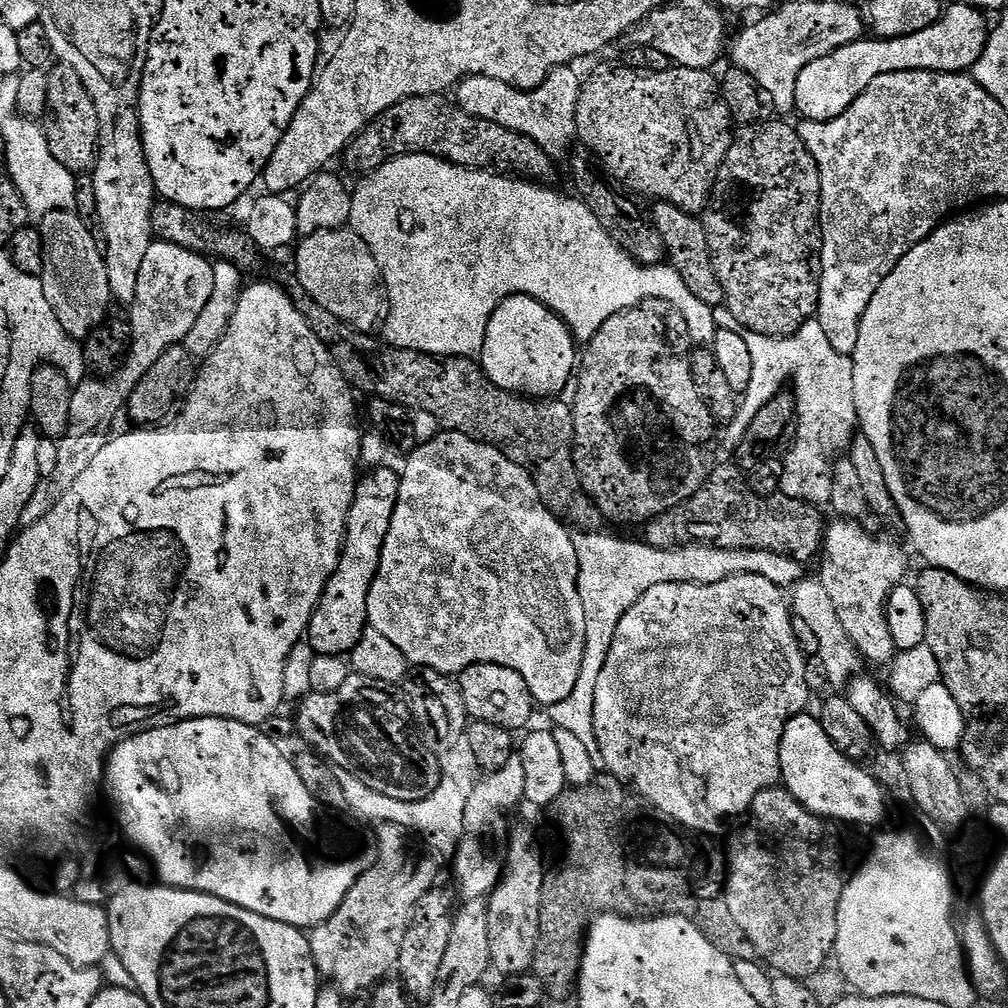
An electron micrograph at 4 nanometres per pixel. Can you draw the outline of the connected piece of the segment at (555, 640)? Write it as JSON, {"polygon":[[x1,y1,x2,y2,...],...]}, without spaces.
{"polygon":[[441,431,432,440,425,440,419,446,411,449,407,453,408,461,405,462,404,468,400,472,400,489,398,490,398,506,394,506,394,518,390,518,390,530,386,534,386,542,382,546,382,558,378,566,378,574,374,578,374,582,370,586,370,598,368,599,368,623,371,628,378,630,378,634,382,634,385,638,390,638,390,642,394,642,394,646,398,646,398,650,402,650,402,654,406,654,409,665,416,664,423,670,428,672,442,672,445,674,459,674,466,671,470,666,475,664,497,664,498,666,506,666,510,670,514,670,518,674,522,674,522,678,526,682,526,686,530,690,533,701,537,705,551,706,562,702,562,698,570,696,570,690,574,690,574,686,580,677,582,670,582,658,584,657,584,647,586,646,586,610,582,610,582,598,578,594,578,556,574,550,574,542,572,541,573,533,566,527,564,521,559,520,552,511,542,502,542,498,536,489,536,483,532,481,532,476,525,470,521,464,515,464,510,458,506,458,501,452,483,444,477,440,471,440,462,435,461,432]]}

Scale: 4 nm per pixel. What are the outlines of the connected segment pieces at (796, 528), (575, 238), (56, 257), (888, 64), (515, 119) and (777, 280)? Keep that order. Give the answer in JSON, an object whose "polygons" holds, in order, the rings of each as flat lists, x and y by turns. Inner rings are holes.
{"polygons":[[[735,463,713,467,709,478,689,498,676,507,643,525,643,543,652,548,715,545,718,548,746,548,783,552,808,566,821,555,824,547,826,519,819,507,783,494,759,496,754,494,749,477,735,468]],[[397,156,388,158,381,163,375,172,365,175,364,180,352,192,352,219,350,228,362,236,362,239,373,254,376,255,378,266,381,267,381,274,384,276,385,286,389,294,389,316,382,325,382,339,395,348,406,350,418,350,431,356,466,356,469,358,479,357,484,339,486,338,486,326,494,314,494,310,508,296,532,296,538,302,547,306,555,316,563,320,564,325,570,329,577,341,587,342,598,334,605,322,614,318,627,308,633,308,641,304,643,300,661,300,670,302,686,318,688,323,688,334,696,346,711,346,716,337,716,314,714,309,706,306,686,286,682,274,674,270,671,264,640,264,632,256,627,256,624,249,617,244,616,240,608,231,594,218,592,211,587,208,583,200,573,198,571,195,559,196,551,192,551,187,541,186,536,182,529,182,523,178,513,178,508,174,499,172,482,172,478,168,463,168,452,164,449,160,439,160,436,156]],[[54,210,50,214,39,217,38,227,44,247,44,272,38,279,44,287,46,302,50,302,58,322,62,322,62,330,66,330,66,334,70,334,75,340,83,342,94,329,99,328,109,319,108,307,113,307,114,304,101,241,97,237,97,241,92,237,92,232,88,229,91,227,84,217,72,210]],[[956,2,953,8,945,7,936,23,926,30,918,30,909,36,899,36,893,40,883,38,865,38,854,42,850,46,842,46,826,58,818,58,798,74,796,87,796,112,805,120,833,120,841,116,856,99,882,74,891,72,909,72,910,70,928,70,930,72,962,72,967,73,982,58,984,47,988,45,990,24,987,24,985,13,978,8,966,6,963,2]],[[572,66,555,68,538,87,532,88,529,92,500,82,498,78,466,76,455,87,454,100,458,107,474,118,498,122,498,126,506,126,506,130,514,130,538,142,538,146,542,146,542,150,548,156,567,157,577,139,576,111,582,83,582,76,574,69]],[[780,118,764,120,760,124,743,125,733,135,732,145,722,162,722,166,716,175,716,181,712,187,712,195,708,198,708,207,702,213,704,229,710,242,714,270,718,274,718,282,722,282,724,291,724,304,734,314,737,325,749,333,757,332,760,336,780,336,776,338,787,338,804,325,807,320,813,319,820,297,820,255,822,254,822,234,820,233,820,171,816,160,806,150,799,131,792,128]]]}

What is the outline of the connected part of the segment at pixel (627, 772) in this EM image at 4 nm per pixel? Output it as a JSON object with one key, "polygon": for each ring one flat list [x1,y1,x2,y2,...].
{"polygon":[[750,572,728,576,713,584,659,584,630,610,618,622,618,630,614,634,614,642,610,646,610,654,606,658,606,666,602,666,602,674,598,674,598,686,594,686,594,734,598,744,598,760,604,764,611,775,617,776,625,784,639,792,661,816,681,829,689,827,716,828,721,816,740,815,751,809,754,798,762,790,773,787,781,779,780,743,786,726,795,716,801,715,808,704,810,691,806,686,806,653,798,646,798,638,794,638,792,625,793,613,783,587]]}

